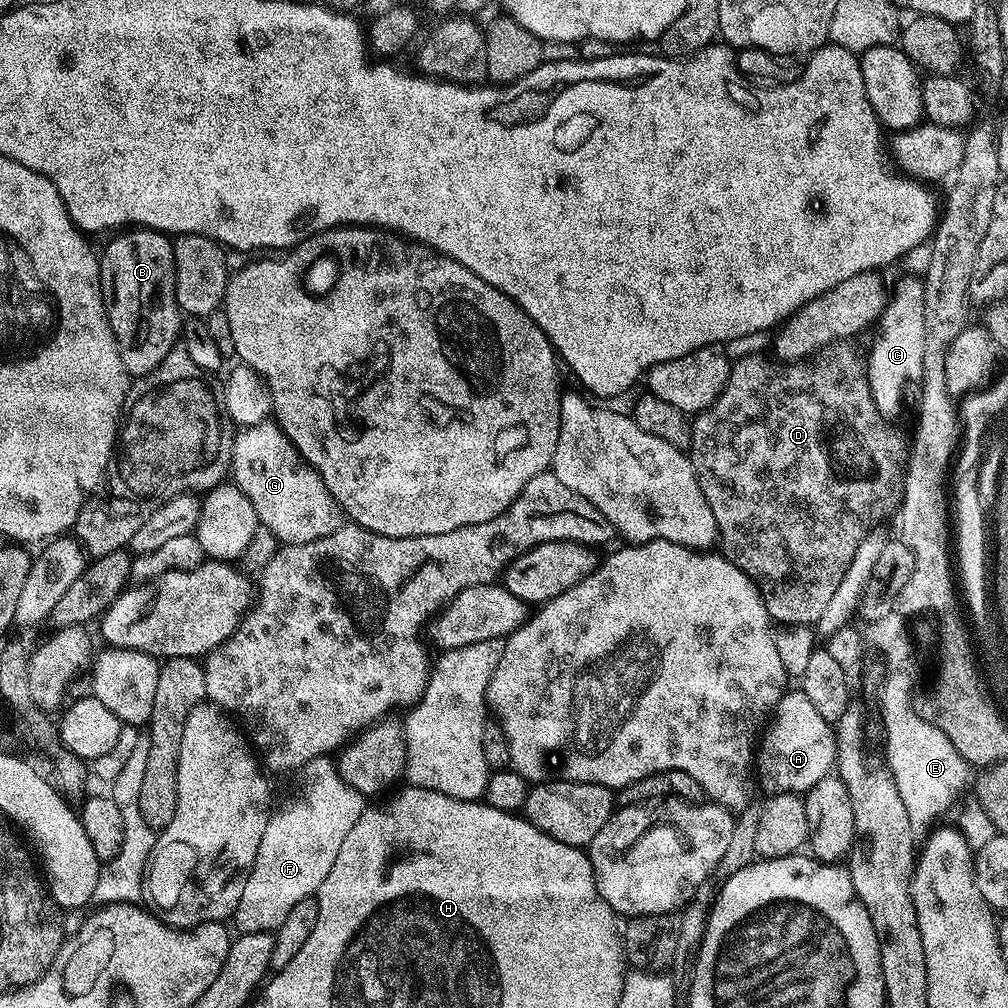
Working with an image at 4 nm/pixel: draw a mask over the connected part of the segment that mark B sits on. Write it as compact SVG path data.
M124 230L112 238L104 252L102 248L100 256L100 293L104 296L104 309L120 351L122 366L126 366L129 377L135 378L158 367L162 358L177 347L182 332L182 313L176 301L172 240L163 232L151 230Z

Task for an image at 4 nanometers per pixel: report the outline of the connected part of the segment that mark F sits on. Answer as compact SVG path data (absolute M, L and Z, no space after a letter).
M313 767L300 796L277 807L268 817L266 834L258 846L258 854L244 883L239 900L235 901L237 933L275 933L288 915L299 909L307 896L319 892L338 850L342 838L350 834L357 813L352 812L354 793L331 767Z

